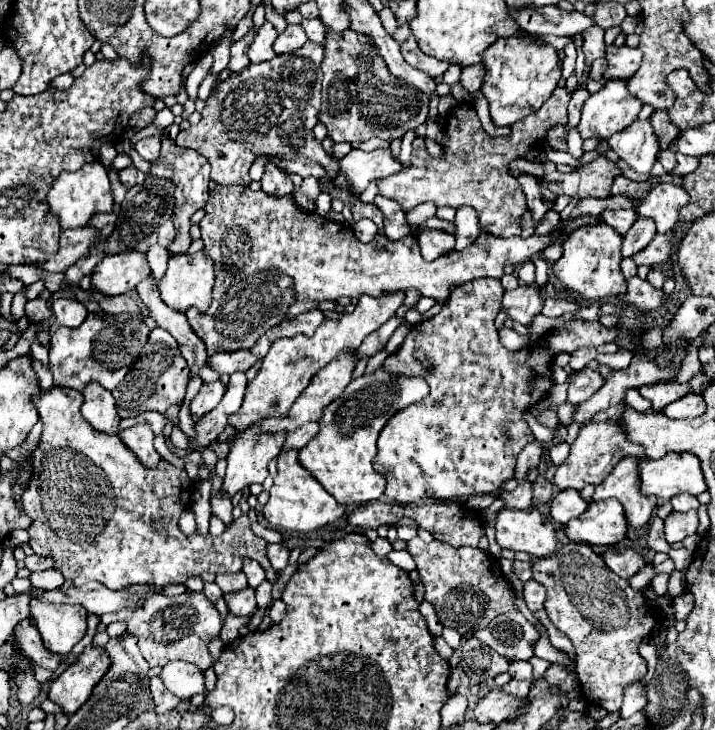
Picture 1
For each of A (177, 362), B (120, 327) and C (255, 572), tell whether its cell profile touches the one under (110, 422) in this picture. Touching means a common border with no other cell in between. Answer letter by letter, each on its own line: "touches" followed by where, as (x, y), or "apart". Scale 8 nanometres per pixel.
A: touches (115, 405)
B: touches (99, 384)
C: apart

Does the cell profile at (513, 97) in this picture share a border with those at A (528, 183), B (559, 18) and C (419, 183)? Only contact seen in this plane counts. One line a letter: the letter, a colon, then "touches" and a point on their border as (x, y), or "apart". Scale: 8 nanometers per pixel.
A: apart
B: touches (528, 34)
C: touches (543, 105)

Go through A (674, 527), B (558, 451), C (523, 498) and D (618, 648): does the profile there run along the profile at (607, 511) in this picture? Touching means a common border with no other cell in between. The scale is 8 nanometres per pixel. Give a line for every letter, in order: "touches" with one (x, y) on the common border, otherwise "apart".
A: apart
B: apart
C: apart
D: touches (582, 542)

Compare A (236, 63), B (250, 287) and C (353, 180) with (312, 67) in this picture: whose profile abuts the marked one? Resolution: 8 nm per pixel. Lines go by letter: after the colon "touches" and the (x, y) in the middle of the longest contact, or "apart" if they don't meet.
A: touches (241, 69)
B: touches (233, 183)
C: touches (339, 170)

